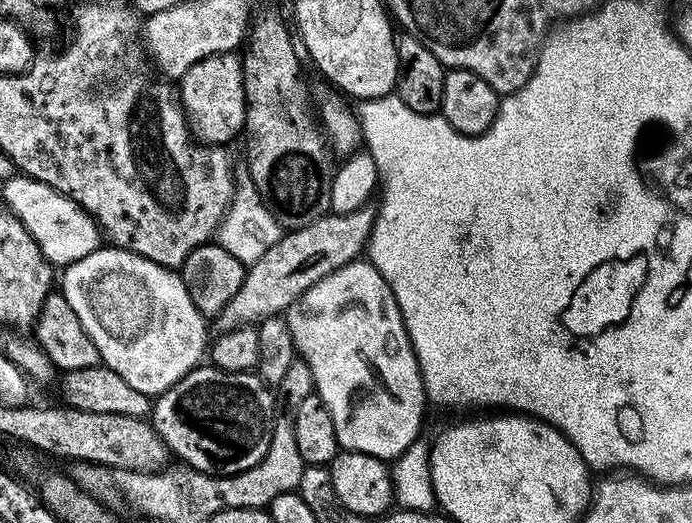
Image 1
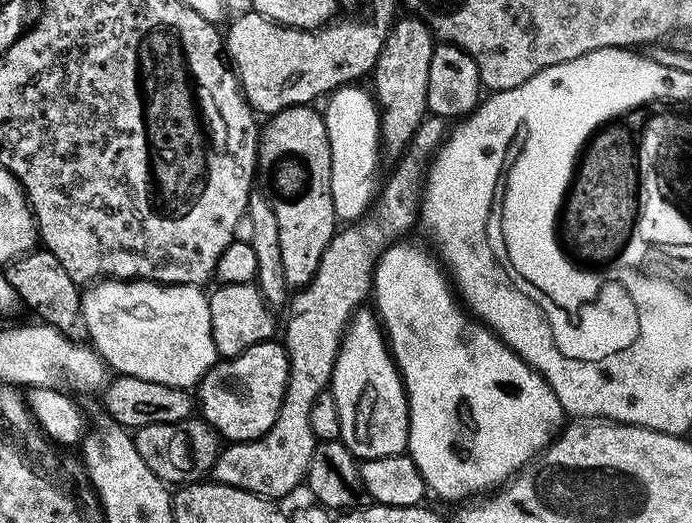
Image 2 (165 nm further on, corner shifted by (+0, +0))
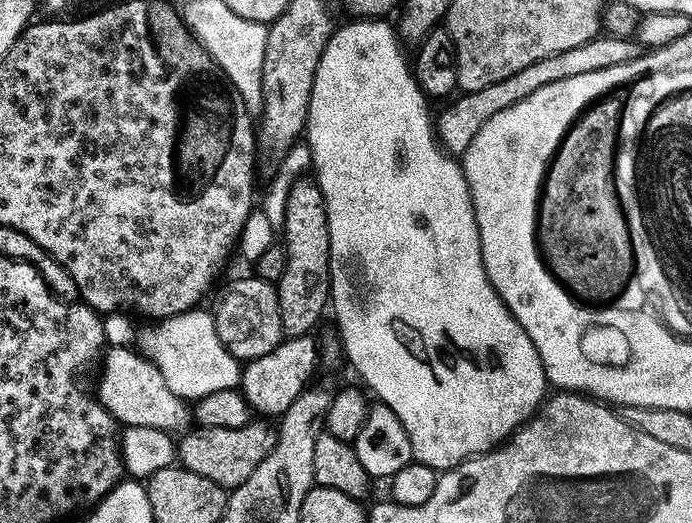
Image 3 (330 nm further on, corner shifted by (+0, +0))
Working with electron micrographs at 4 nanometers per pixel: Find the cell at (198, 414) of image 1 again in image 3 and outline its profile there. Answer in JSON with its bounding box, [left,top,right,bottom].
[242,335,321,418]

